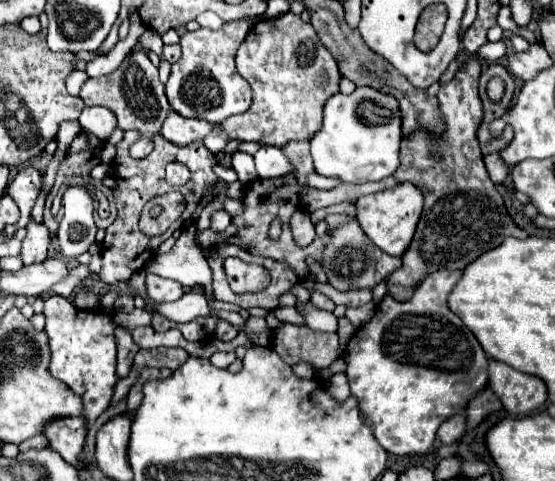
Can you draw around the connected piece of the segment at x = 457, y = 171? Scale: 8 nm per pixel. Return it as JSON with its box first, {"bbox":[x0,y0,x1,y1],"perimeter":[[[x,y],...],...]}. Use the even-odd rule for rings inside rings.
{"bbox":[385,59,527,301],"perimeter":[[[469,59],[447,85],[441,85],[437,99],[447,121],[447,133],[439,139],[429,139],[425,131],[417,131],[401,141],[401,165],[395,179],[419,187],[425,197],[425,207],[415,237],[403,253],[403,267],[385,279],[387,293],[395,301],[409,301],[417,285],[433,271],[465,269],[479,255],[501,245],[505,237],[527,237],[507,215],[503,199],[483,165],[477,143],[477,125],[483,119],[483,105],[477,93],[479,75],[479,61]],[[433,149],[437,149],[437,155],[431,153]]]}

